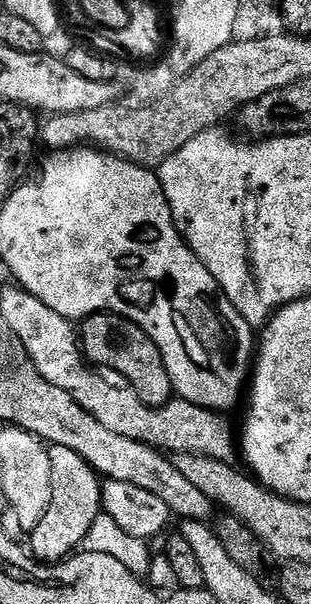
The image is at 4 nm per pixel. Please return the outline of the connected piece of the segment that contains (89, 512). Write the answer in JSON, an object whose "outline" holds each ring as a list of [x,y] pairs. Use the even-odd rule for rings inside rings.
{"outline":[[[48,446],[50,456],[50,508],[38,520],[38,524],[31,530],[32,547],[30,553],[33,558],[44,564],[59,564],[77,551],[90,532],[90,524],[102,512],[102,478],[92,469],[78,452],[70,452],[70,448]]]}

